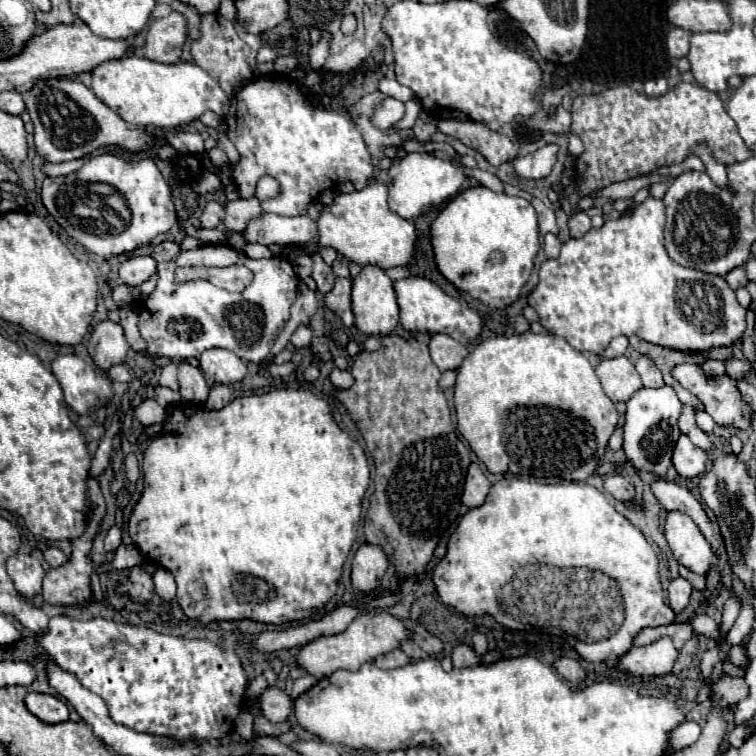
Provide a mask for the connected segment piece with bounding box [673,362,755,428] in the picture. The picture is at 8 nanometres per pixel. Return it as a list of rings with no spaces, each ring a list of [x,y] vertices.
[[[685,362],[685,364],[679,364],[679,366],[673,368],[673,378],[675,378],[685,390],[689,390],[693,396],[699,398],[699,402],[705,406],[705,412],[707,412],[717,424],[721,424],[721,426],[737,426],[737,428],[747,428],[747,426],[751,424],[755,412],[741,400],[741,394],[737,392],[733,380],[731,380],[727,374],[721,376],[721,378],[711,378],[711,376],[707,378],[699,364],[689,364],[689,362]]]

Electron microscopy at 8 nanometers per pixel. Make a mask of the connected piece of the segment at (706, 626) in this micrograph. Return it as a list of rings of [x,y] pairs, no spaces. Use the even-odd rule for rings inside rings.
[[[697,614],[691,622],[691,628],[693,628],[693,632],[695,634],[703,634],[703,636],[707,636],[707,638],[711,638],[713,642],[717,640],[717,632],[719,632],[719,624],[711,618],[711,616],[707,616],[707,614]]]

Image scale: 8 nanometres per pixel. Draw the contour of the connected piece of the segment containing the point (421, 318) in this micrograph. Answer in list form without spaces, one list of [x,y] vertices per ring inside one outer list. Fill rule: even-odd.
[[[409,276],[403,280],[395,280],[395,294],[399,304],[399,322],[409,332],[429,332],[429,334],[449,334],[451,338],[469,344],[481,332],[481,318],[471,310],[461,306],[455,298],[445,294],[437,284],[421,276]]]

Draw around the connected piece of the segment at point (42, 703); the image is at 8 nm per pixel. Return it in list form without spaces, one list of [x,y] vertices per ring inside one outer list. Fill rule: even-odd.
[[[29,692],[25,698],[27,708],[41,718],[43,722],[49,724],[57,724],[57,722],[65,722],[69,720],[69,706],[65,700],[51,696],[51,694],[37,694],[37,692]]]

